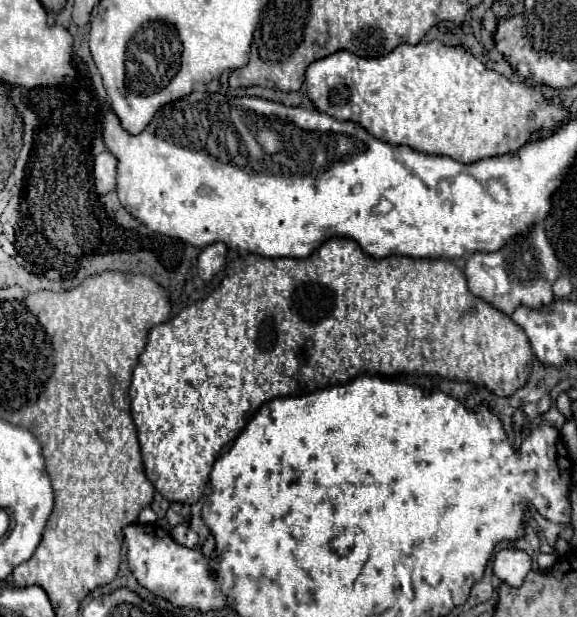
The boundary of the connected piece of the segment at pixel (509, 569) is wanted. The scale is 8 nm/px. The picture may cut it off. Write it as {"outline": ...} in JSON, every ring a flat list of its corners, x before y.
{"outline":[[504,549,496,553,494,559,494,575,512,585,512,587,520,587,524,583,526,573,530,571,530,557,524,551,518,549]]}

